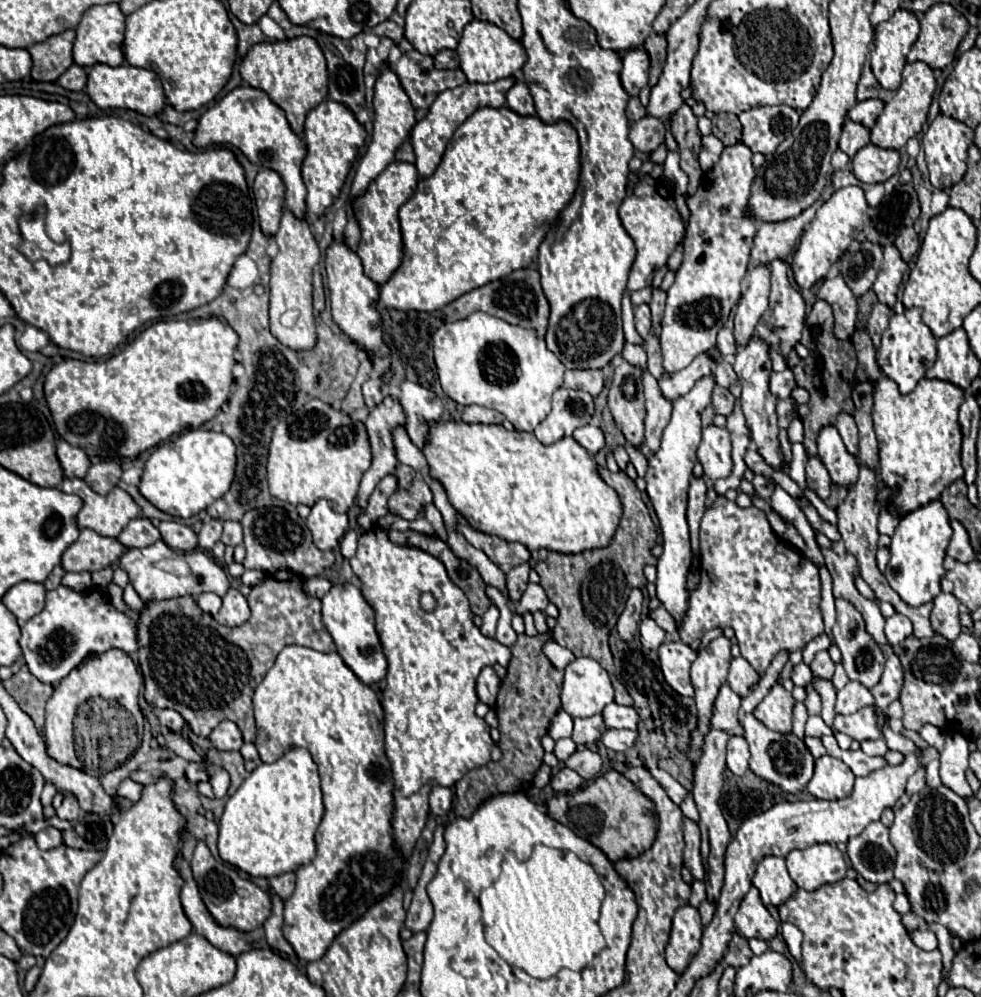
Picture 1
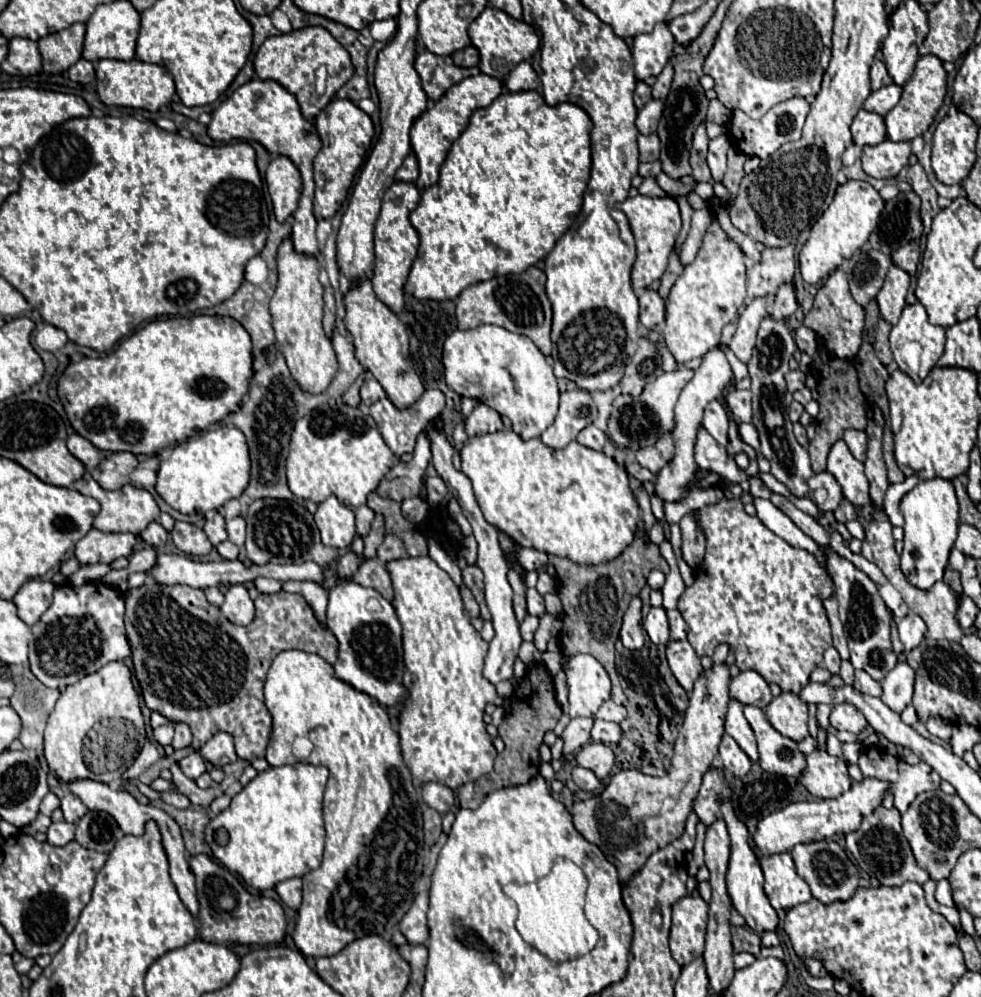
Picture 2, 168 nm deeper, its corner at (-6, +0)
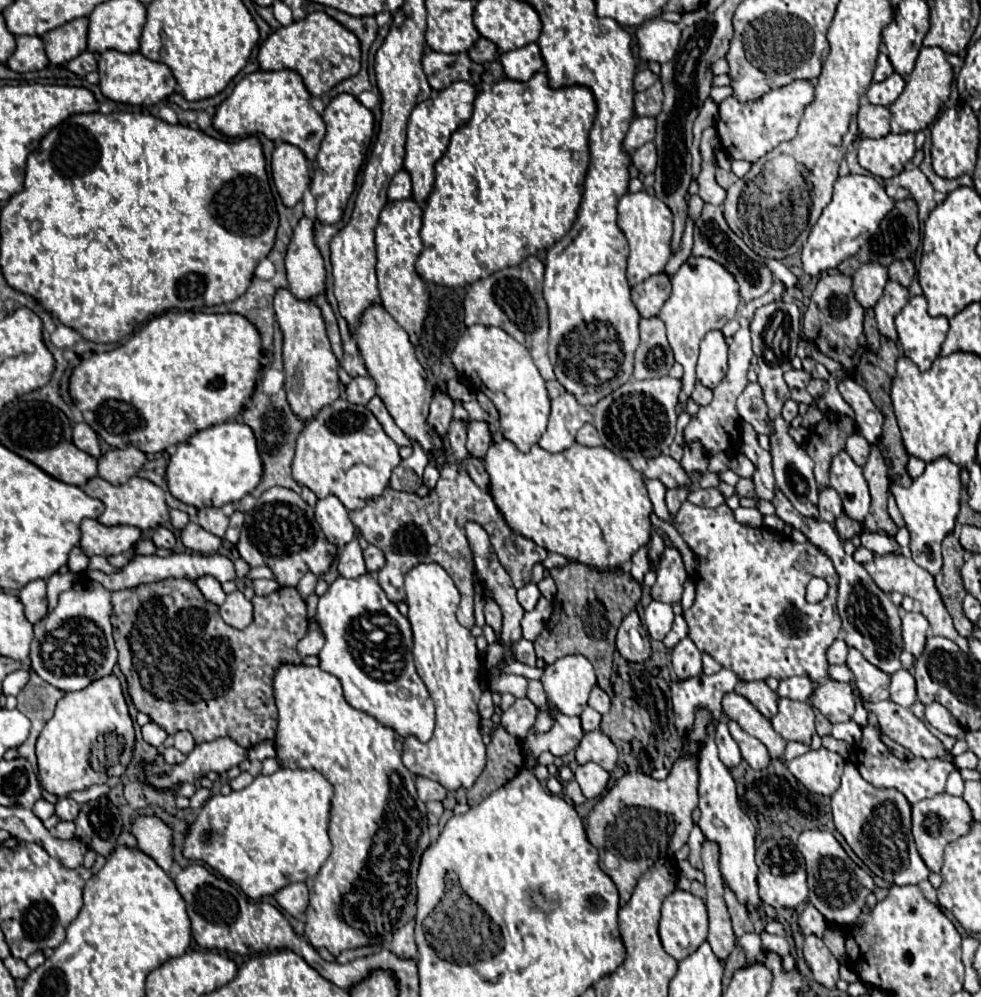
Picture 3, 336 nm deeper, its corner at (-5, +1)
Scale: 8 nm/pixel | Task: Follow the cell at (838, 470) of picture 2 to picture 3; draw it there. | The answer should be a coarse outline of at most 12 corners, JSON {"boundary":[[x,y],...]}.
{"boundary":[[846,451],[832,459],[830,485],[846,515],[862,521],[870,493]]}

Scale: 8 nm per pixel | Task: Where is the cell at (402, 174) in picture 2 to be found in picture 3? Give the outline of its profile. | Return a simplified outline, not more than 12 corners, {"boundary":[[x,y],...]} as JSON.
{"boundary":[[400,169],[388,187],[388,199],[412,197],[410,173]]}

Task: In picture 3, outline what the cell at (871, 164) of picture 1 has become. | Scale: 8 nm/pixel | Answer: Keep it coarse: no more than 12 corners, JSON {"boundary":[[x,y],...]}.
{"boundary":[[914,135],[862,139],[858,163],[876,177],[898,175],[914,157]]}

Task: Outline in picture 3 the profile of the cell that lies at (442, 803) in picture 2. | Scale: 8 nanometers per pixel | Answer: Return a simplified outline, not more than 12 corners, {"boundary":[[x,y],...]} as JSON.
{"boundary":[[416,777],[422,801],[444,801],[446,789],[426,777]]}

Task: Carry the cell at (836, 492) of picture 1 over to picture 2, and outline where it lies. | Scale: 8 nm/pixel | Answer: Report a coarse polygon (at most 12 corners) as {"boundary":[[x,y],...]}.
{"boundary":[[843,499],[834,512],[835,519],[845,522],[857,519],[855,507]]}

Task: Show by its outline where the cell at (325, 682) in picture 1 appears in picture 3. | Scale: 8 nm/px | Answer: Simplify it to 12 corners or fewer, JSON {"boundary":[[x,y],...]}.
{"boundary":[[274,673],[276,759],[334,787],[304,933],[390,947],[432,845],[394,729]]}

